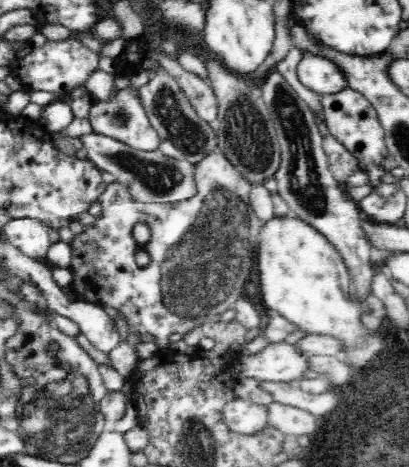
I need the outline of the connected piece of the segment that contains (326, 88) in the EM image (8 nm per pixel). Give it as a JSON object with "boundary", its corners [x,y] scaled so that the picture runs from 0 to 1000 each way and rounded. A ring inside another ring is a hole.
{"boundary":[[[748,111],[748,118],[738,122],[738,128],[726,141],[729,180],[751,184],[763,197],[773,197],[782,206],[797,206],[797,201],[822,201],[831,193],[841,193],[848,186],[846,165],[841,156],[800,124],[785,120],[768,120]]]}

